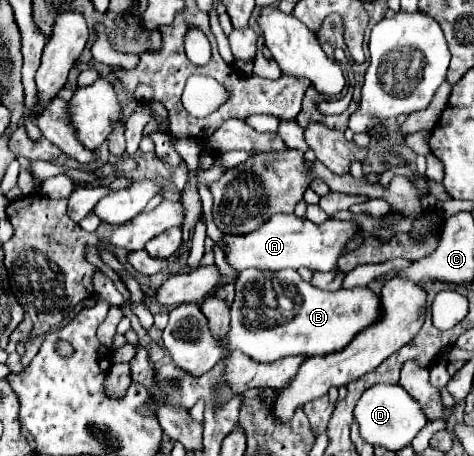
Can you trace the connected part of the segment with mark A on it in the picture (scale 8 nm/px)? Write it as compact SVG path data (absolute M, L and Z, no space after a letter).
M205 183L199 185L199 195L203 213L205 214L205 223L207 223L207 235L213 241L221 241L227 247L227 263L241 271L247 267L255 267L255 269L263 269L263 271L281 271L281 269L299 269L299 267L307 267L311 271L329 271L335 267L337 259L345 253L347 243L353 237L363 235L361 223L359 219L349 219L349 221L337 221L337 219L327 219L321 225L311 223L305 217L295 217L295 215L273 215L273 219L269 219L267 223L263 223L257 231L249 233L249 235L225 235L215 225L212 216L213 199L211 199L211 191L207 191L209 187Z

